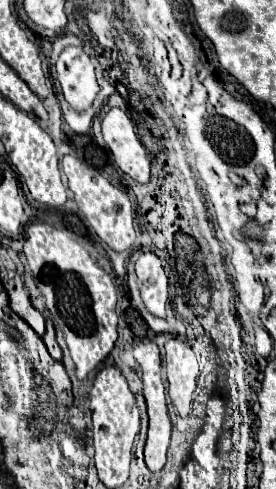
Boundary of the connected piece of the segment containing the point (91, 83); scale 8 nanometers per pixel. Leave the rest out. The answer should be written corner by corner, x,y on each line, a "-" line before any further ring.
68,46
56,60
56,74
66,102
76,112
92,106
96,94
100,92
100,86
90,56
82,48

